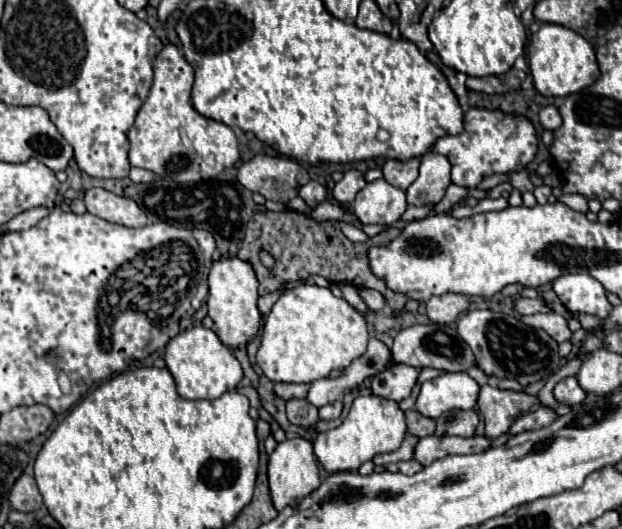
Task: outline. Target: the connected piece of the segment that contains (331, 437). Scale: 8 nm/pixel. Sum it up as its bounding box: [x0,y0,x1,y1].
[314,394,406,474]

